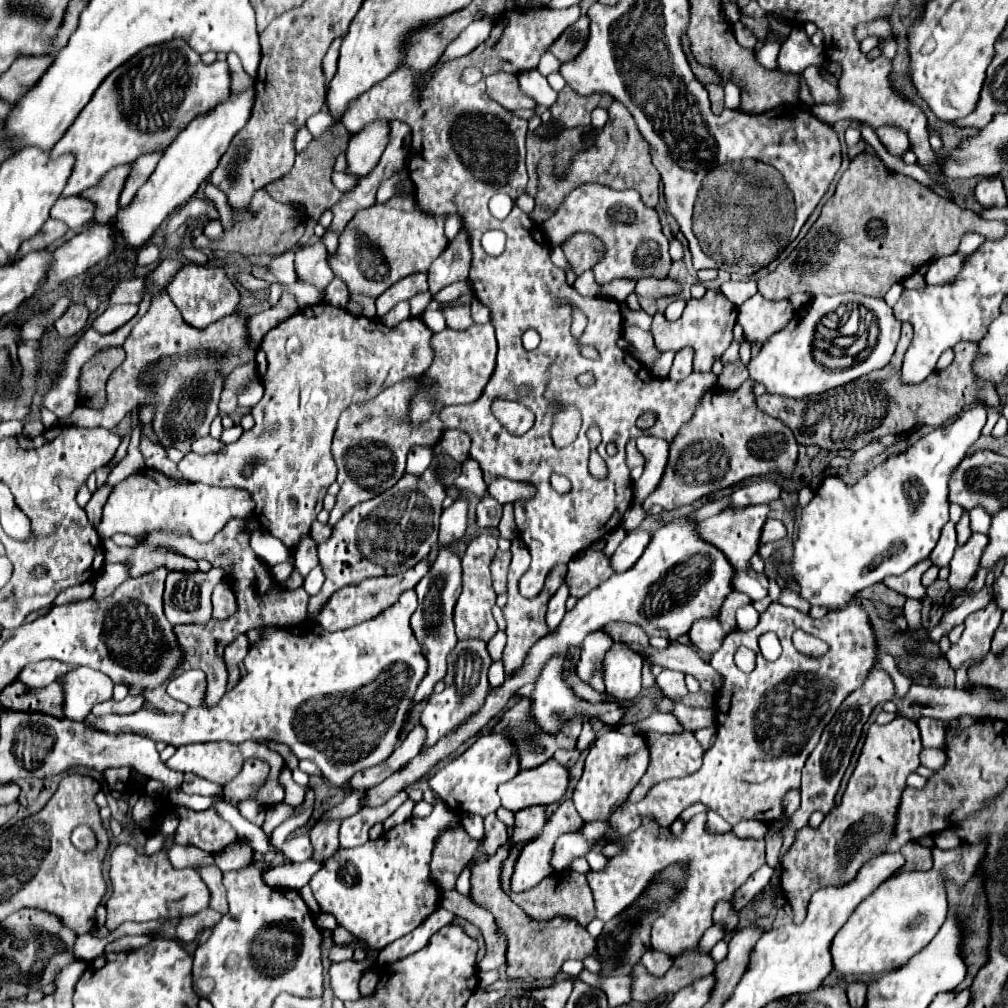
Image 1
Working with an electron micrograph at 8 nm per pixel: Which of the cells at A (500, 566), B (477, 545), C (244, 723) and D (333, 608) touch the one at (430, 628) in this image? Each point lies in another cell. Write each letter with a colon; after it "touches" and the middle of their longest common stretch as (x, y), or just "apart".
A: apart
B: touches (457, 599)
C: touches (419, 644)
D: touches (424, 574)

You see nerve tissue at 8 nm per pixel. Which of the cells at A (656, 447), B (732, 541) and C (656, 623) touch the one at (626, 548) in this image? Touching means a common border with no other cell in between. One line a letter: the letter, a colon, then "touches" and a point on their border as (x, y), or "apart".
A: apart
B: apart
C: touches (637, 559)

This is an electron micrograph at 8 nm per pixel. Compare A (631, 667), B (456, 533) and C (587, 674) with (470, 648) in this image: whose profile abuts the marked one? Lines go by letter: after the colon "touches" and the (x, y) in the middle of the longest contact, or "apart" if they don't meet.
A: apart
B: apart
C: apart

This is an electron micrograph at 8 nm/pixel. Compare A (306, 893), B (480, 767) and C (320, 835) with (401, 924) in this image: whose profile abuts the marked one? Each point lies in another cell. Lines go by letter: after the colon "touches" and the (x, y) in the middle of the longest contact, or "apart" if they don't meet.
A: touches (315, 897)
B: touches (449, 807)
C: touches (331, 855)

